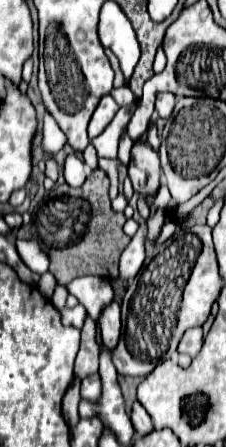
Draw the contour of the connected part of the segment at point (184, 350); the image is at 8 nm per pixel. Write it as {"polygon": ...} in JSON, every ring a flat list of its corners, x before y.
{"polygon":[[191,328,183,334,177,352,179,354,189,354,193,358,201,350,201,344,203,344,203,330,201,328]]}

